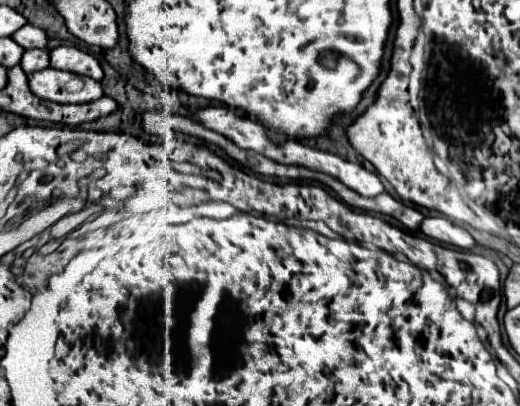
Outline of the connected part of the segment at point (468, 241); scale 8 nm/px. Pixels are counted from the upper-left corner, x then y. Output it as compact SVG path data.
M427 217L421 223L421 231L431 239L437 239L441 243L447 243L459 249L471 249L475 245L475 239L469 235L469 231L451 223L447 217Z

